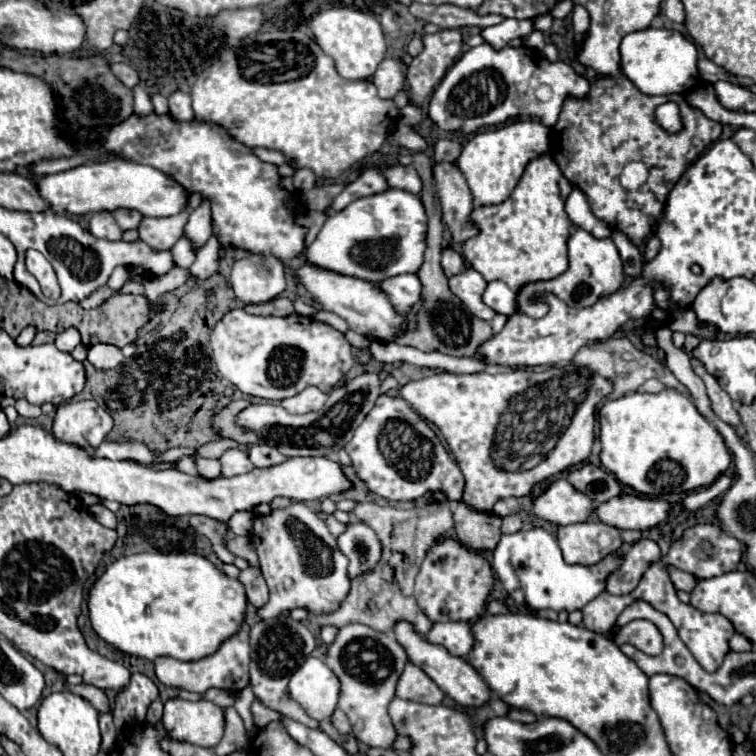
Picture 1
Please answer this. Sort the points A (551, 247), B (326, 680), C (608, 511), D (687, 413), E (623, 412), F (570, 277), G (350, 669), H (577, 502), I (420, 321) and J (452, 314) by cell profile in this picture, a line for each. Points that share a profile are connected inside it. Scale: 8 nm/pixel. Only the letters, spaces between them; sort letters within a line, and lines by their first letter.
A
B
C
D E
F
G
H
I J

